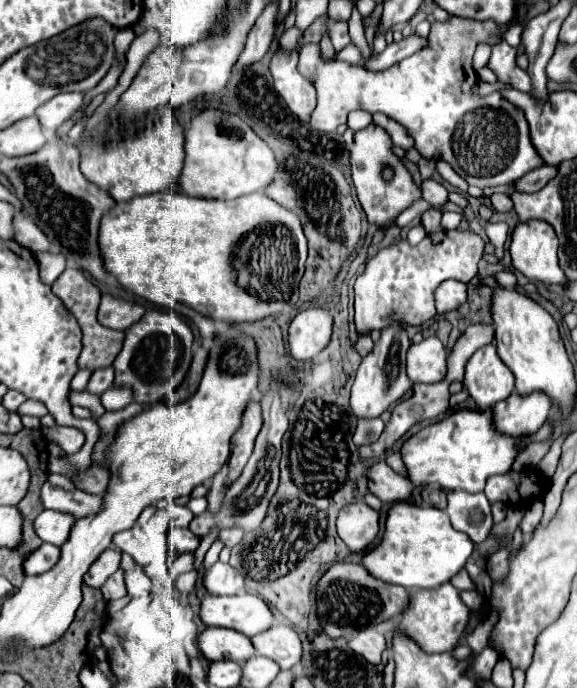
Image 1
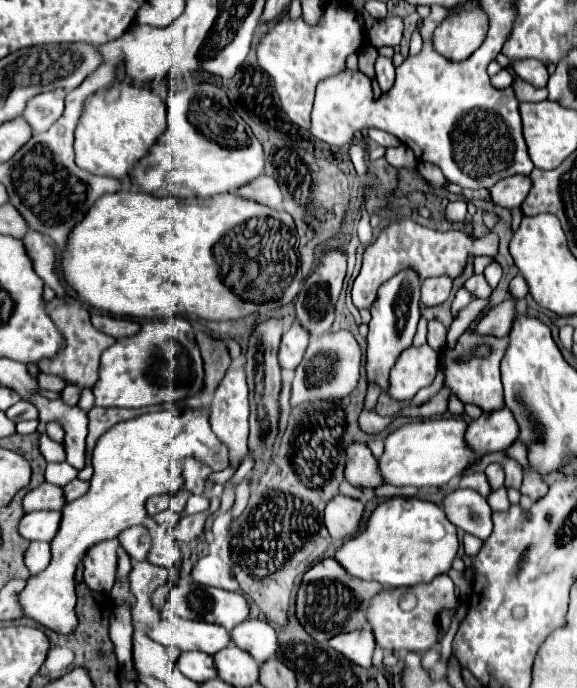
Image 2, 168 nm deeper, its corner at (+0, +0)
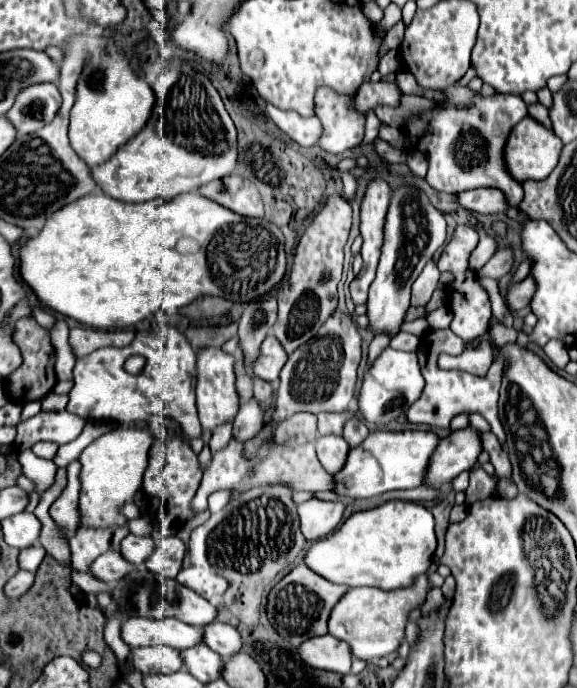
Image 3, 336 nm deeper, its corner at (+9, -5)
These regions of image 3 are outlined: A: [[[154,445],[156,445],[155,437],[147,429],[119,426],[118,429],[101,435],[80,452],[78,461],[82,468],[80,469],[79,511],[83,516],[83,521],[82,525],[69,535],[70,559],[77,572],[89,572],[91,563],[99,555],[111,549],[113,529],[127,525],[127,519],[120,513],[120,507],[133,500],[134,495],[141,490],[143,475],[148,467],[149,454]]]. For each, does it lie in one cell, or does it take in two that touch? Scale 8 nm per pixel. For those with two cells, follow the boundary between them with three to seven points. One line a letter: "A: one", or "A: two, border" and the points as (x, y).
A: two, border (82, 525), (109, 527), (112, 530)

